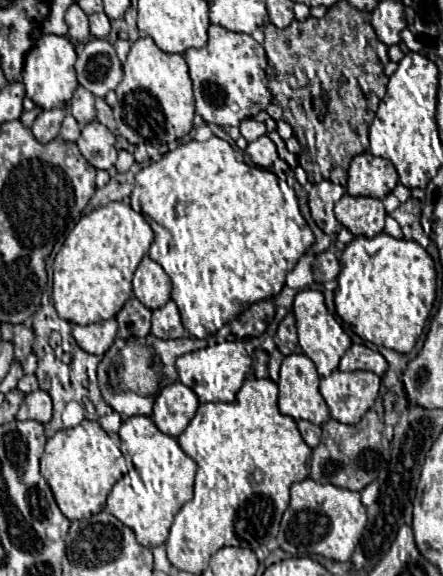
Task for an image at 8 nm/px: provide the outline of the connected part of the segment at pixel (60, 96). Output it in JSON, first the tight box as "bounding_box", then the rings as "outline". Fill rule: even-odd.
{"bounding_box":[22,33,78,109],"outline":[[[44,33],[36,41],[36,45],[30,49],[30,53],[26,55],[26,61],[24,61],[22,77],[24,77],[24,85],[26,85],[26,95],[42,109],[60,107],[64,101],[70,101],[70,97],[78,85],[74,63],[76,63],[76,51],[74,51],[72,41],[64,35]]]}

